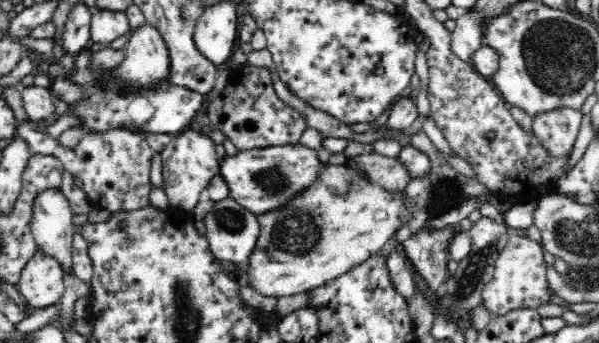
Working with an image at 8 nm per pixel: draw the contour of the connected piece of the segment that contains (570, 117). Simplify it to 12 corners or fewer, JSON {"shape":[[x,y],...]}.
{"shape":[[579,110],[540,113],[532,129],[549,156],[568,159]]}

